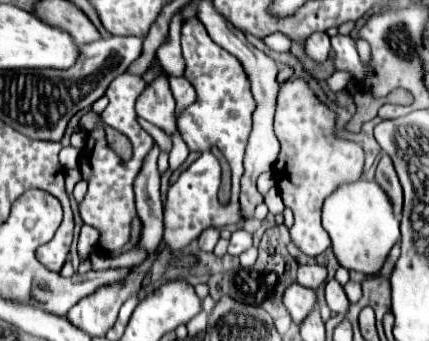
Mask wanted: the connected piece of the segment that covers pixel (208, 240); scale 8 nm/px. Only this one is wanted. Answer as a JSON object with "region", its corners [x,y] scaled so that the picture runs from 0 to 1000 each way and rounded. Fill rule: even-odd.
{"region":[[[480,669],[480,674],[462,692],[462,727],[466,727],[471,739],[494,739],[499,721],[503,721],[503,710],[508,710],[508,698],[513,698],[513,686],[508,686],[503,669]]]}

